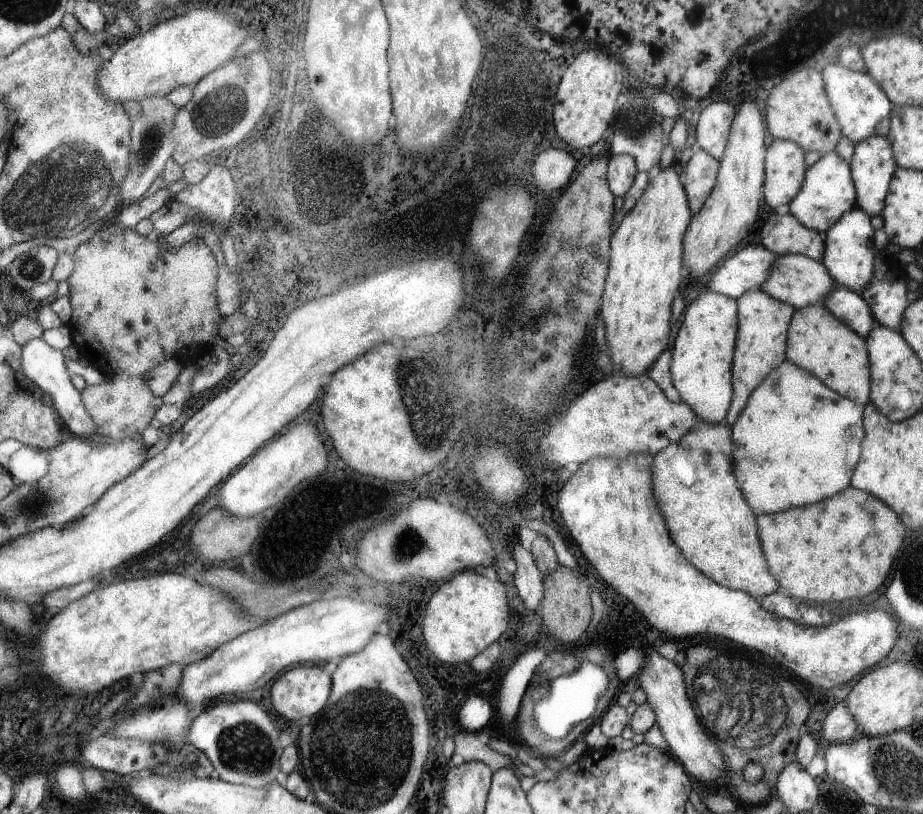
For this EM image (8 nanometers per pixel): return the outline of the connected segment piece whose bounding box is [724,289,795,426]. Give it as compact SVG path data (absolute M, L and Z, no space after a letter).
M762 289L747 291L738 301L738 328L732 365L732 398L724 422L733 425L740 412L747 406L747 400L754 389L771 374L786 358L786 334L790 330L790 318L795 308L776 300Z

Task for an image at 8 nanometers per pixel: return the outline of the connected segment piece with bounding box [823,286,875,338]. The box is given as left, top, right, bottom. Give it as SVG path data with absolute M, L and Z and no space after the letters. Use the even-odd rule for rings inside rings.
M837 286L824 298L823 305L844 324L849 325L860 336L870 335L874 324L874 314L864 297L854 291L844 290Z

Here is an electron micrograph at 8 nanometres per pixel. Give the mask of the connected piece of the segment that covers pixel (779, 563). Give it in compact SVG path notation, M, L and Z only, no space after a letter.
M846 488L840 496L822 500L820 504L760 516L760 540L764 540L764 558L768 560L768 568L772 568L772 576L780 580L780 586L792 598L824 604L862 598L874 592L892 570L892 562L906 538L904 525L898 513L882 500L862 490Z

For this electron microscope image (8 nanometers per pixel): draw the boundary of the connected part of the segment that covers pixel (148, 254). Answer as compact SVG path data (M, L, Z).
M113 221L109 222L109 226L104 224L103 228L76 250L75 272L67 281L75 308L70 325L77 338L91 348L93 353L88 361L92 362L96 357L102 358L100 353L103 351L109 353L104 358L110 364L108 368L112 368L112 373L106 374L106 382L87 385L82 391L84 404L94 418L101 438L105 440L140 440L142 432L154 418L152 392L144 382L144 376L156 366L164 364L168 358L185 358L182 350L186 345L191 347L191 352L197 354L195 358L186 360L197 362L205 349L213 349L213 339L218 336L220 314L216 308L217 296L214 294L218 268L212 250L200 236L172 250L160 246L160 240L162 236L157 240L148 240L140 236L136 229L124 228Z

